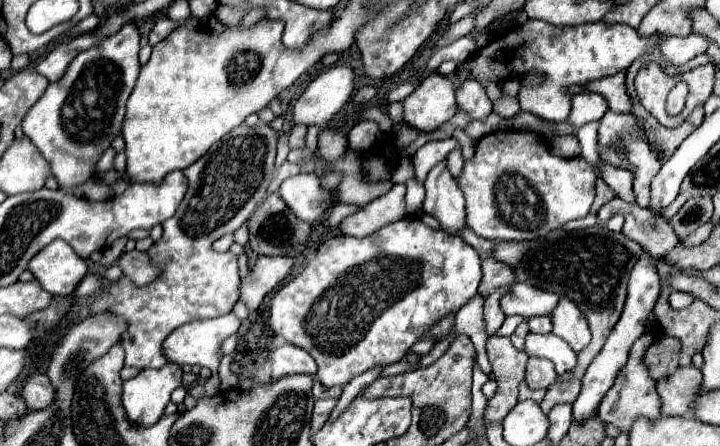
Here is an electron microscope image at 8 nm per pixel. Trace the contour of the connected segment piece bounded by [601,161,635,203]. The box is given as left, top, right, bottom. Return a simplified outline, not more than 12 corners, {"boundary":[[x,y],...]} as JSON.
{"boundary":[[601,161],[603,181],[627,203],[633,199],[633,173]]}

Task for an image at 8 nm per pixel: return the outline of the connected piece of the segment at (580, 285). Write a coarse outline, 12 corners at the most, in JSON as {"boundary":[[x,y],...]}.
{"boundary":[[601,225],[497,241],[491,257],[571,299],[591,343],[541,407],[573,403],[619,321],[641,245]]}

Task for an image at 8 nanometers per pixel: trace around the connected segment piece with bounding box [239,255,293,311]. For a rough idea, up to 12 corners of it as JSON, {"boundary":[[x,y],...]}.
{"boundary":[[263,257],[241,279],[239,299],[251,311],[289,275],[291,257]]}

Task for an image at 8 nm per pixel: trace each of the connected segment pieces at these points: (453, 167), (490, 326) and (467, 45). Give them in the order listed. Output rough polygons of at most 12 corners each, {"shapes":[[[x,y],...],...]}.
{"shapes":[[[455,149],[447,156],[447,167],[454,178],[464,166],[462,150]],[[511,287],[497,289],[485,299],[485,323],[493,335],[505,321],[499,299]],[[471,35],[461,37],[433,53],[427,71],[453,59],[465,63],[477,51]]]}

